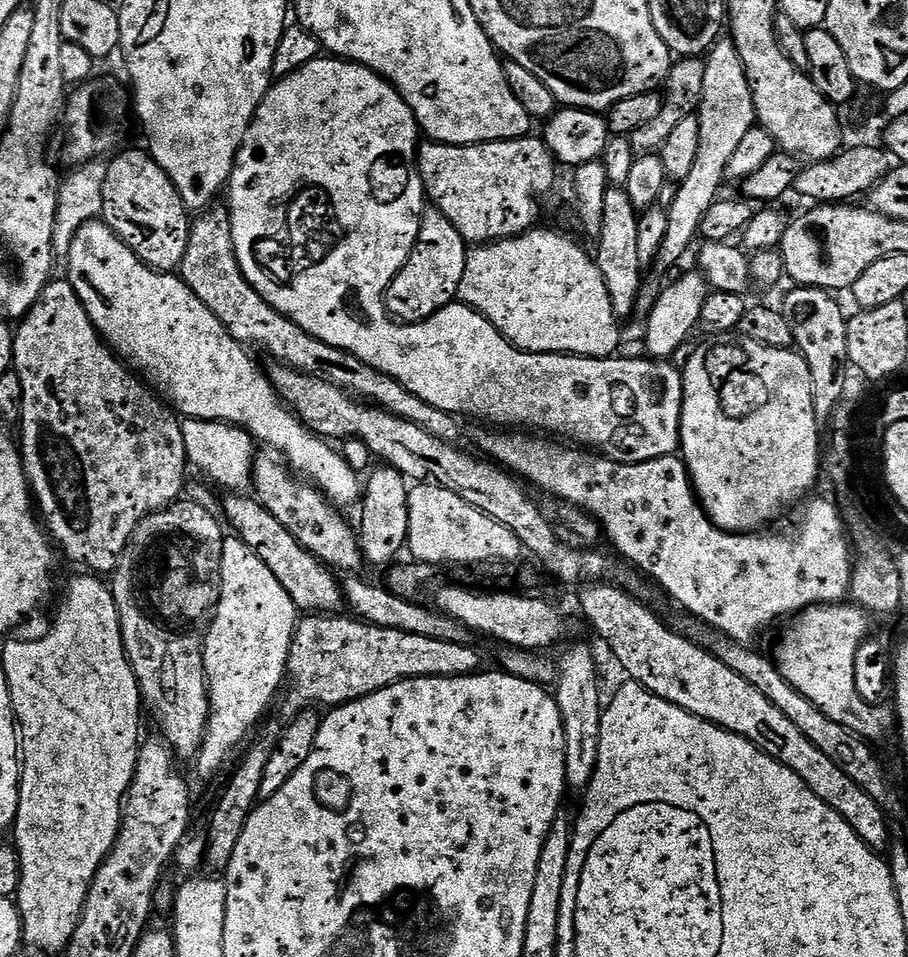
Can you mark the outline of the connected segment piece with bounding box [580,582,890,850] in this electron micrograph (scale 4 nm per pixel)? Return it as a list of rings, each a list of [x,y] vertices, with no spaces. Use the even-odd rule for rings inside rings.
[[[593,582],[587,585],[581,591],[584,593],[580,596],[580,608],[584,611],[585,618],[592,623],[593,630],[608,643],[613,658],[624,667],[624,672],[628,675],[625,677],[629,681],[640,684],[647,692],[654,693],[658,698],[706,722],[746,738],[754,746],[758,746],[758,750],[782,762],[782,766],[794,770],[794,774],[798,774],[798,778],[802,778],[802,782],[806,782],[806,786],[810,786],[810,790],[814,790],[814,794],[818,794],[818,798],[822,798],[822,802],[826,802],[830,810],[838,810],[838,814],[846,818],[850,830],[854,830],[854,834],[858,834],[862,842],[869,844],[873,850],[884,850],[889,847],[890,820],[882,810],[882,806],[878,806],[878,802],[874,802],[874,798],[870,798],[870,794],[866,794],[866,790],[862,790],[862,786],[858,786],[854,778],[842,774],[842,770],[838,770],[838,766],[834,766],[834,762],[830,762],[830,758],[826,758],[826,754],[822,754],[822,750],[818,750],[818,746],[814,746],[814,742],[810,742],[810,738],[806,738],[806,734],[802,734],[802,730],[798,730],[798,726],[794,726],[794,722],[790,722],[790,718],[786,718],[786,714],[782,714],[782,710],[774,706],[774,702],[768,701],[761,692],[754,690],[754,686],[750,686],[750,682],[746,682],[742,674],[734,674],[734,670],[730,670],[726,662],[722,662],[705,648],[698,647],[692,640],[681,636],[675,627],[668,625],[667,628],[642,601],[636,600],[640,598],[623,587],[615,588],[608,583]]]

